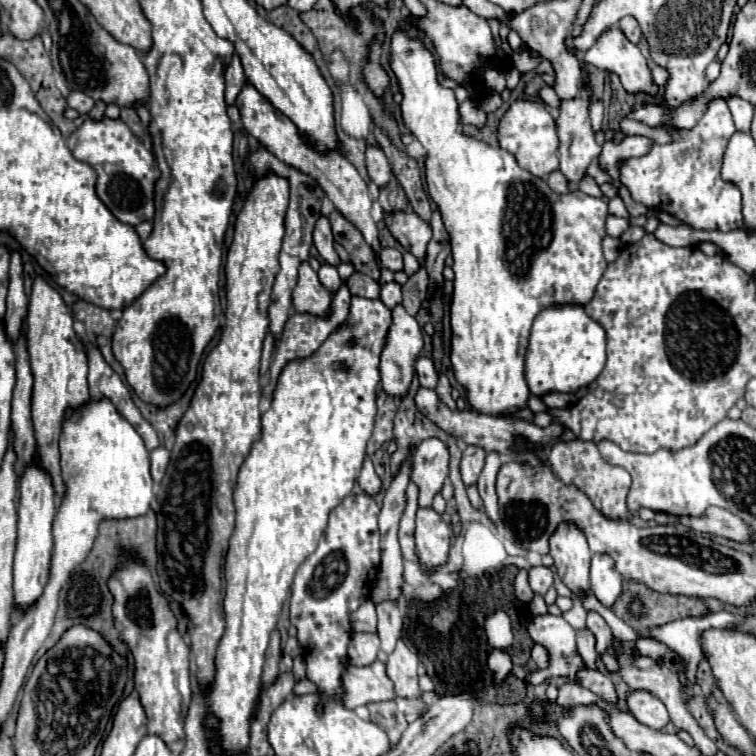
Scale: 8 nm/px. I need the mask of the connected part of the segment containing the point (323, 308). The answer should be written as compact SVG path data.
M306 263L298 267L298 283L292 291L292 309L298 313L328 315L332 303L332 293L322 287L316 271Z

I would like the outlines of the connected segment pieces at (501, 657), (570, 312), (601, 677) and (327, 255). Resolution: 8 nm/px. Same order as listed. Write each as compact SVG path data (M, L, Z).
M496 649L488 657L488 667L494 671L494 679L500 683L500 681L504 681L510 675L512 661L510 661L510 657L504 651L498 651Z
M562 305L544 309L532 329L524 359L524 375L530 393L544 397L548 393L574 393L590 385L606 363L606 333L578 305Z
M582 669L578 673L578 683L582 683L586 689L590 689L592 693L600 695L602 699L616 703L618 701L618 693L616 687L612 683L612 679L600 671L592 671L592 669Z
M320 217L316 227L314 227L314 245L320 253L320 257L324 259L324 263L328 265L340 265L340 257L334 251L334 237L332 237L332 229L330 229L330 221L326 217Z

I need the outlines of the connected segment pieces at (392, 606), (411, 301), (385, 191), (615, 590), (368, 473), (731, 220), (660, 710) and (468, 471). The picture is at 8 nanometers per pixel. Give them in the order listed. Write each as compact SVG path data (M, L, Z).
M390 601L380 603L376 611L378 611L378 637L382 641L380 651L392 653L402 633L402 615L398 603L390 603Z
M412 275L404 285L402 285L402 293L404 293L404 301L402 305L406 307L406 311L410 315L416 315L422 307L422 301L426 297L426 287L428 287L428 275Z
M392 179L386 187L380 189L378 203L382 205L384 213L394 213L394 211L406 211L408 209L408 199L404 195L404 189L396 179Z
M592 555L592 565L590 565L590 585L592 585L592 595L604 605L612 607L614 601L622 593L622 575L618 575L614 567L614 559L608 555Z
M366 455L364 457L364 465L362 465L362 471L360 471L360 477L358 477L358 485L368 493L368 495L376 495L382 487L382 481L380 477L376 475L374 467L372 467L372 461L370 457Z
M716 99L694 129L674 131L666 127L674 141L668 145L652 145L650 153L640 159L628 159L620 167L620 181L630 189L632 199L650 209L662 209L692 229L734 231L742 223L740 191L732 183L722 181L722 153L734 135L734 121L726 101Z
M634 691L628 695L628 711L644 725L652 729L664 729L670 721L668 711L660 699L648 691Z
M470 445L464 453L462 453L462 461L460 461L460 473L462 473L462 481L466 483L466 487L474 485L478 481L478 475L484 467L484 449L482 447L474 447Z

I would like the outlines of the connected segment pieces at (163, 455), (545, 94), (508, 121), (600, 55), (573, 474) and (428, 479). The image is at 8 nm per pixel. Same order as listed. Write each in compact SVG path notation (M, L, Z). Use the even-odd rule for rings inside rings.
M158 447L150 453L150 473L154 475L154 483L160 483L164 473L166 473L166 465L168 465L170 453L164 447Z
M544 87L542 91L540 91L540 97L542 97L542 101L546 103L546 105L550 105L550 107L560 107L560 103L562 103L562 99L556 95L556 91L552 89L552 87Z
M516 101L504 115L498 127L498 141L500 147L510 151L518 165L536 177L546 179L552 171L558 169L558 135L556 135L556 123L552 115L546 111L544 105L534 101Z
M618 27L608 29L606 33L602 33L602 35L598 37L598 41L586 51L584 61L592 63L592 65L596 65L596 67L600 67L600 69L604 69L604 71L616 73L616 75L620 77L620 81L622 81L622 87L624 87L626 93L630 93L630 95L638 95L638 93L644 93L644 95L648 95L648 97L656 97L656 95L658 95L658 85L656 85L654 79L652 79L652 71L650 71L650 67L648 67L644 55L640 53L640 49L638 49L636 45L632 45L632 43L626 39L626 35L624 35Z
M574 439L574 441L554 443L554 447L550 447L550 469L562 483L578 487L594 503L594 507L608 519L618 519L618 521L632 519L632 513L626 505L626 495L632 483L630 473L624 467L606 463L602 455L598 453L598 447L592 441Z
M440 439L422 441L412 453L410 481L418 485L418 505L432 507L434 495L448 477L448 447Z

